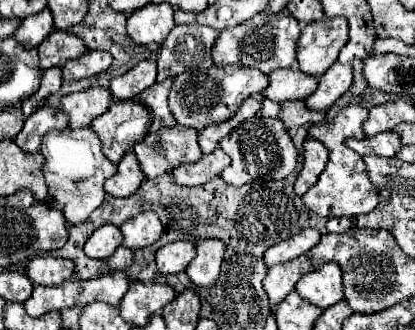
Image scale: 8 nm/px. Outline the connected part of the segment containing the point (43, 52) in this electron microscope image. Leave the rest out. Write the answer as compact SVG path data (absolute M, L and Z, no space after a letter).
M53 30L45 42L41 42L39 50L39 66L41 70L47 70L51 66L63 66L67 60L79 58L79 54L85 54L85 44L71 32Z

